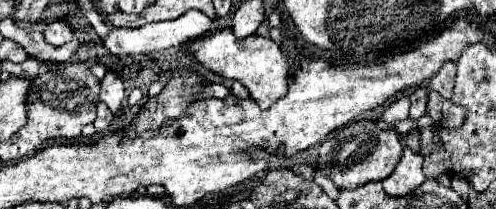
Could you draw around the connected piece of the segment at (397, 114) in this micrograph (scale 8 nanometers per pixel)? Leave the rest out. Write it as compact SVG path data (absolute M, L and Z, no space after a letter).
M409 97L395 99L383 113L383 121L389 125L395 125L407 117L409 117Z

